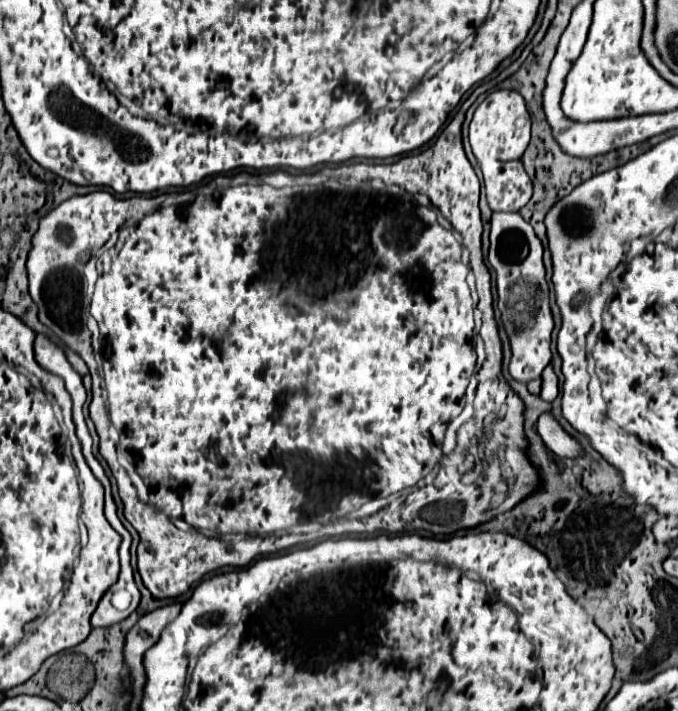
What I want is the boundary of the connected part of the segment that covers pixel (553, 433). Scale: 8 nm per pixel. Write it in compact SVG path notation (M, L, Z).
M544 413L539 417L537 431L542 440L545 441L545 445L555 455L569 457L569 459L577 459L583 455L581 443L573 435L569 435L551 413Z

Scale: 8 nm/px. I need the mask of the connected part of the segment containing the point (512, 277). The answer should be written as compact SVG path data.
M493 213L489 263L497 273L499 311L513 347L509 373L517 381L529 383L541 377L543 369L551 361L549 347L555 321L549 309L549 285L545 281L543 245L537 239L531 223L527 223L519 213Z

